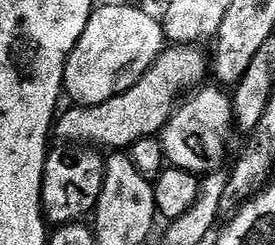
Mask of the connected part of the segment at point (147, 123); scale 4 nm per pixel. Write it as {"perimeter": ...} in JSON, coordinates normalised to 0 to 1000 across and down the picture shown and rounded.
{"perimeter":[[[713,180],[615,184],[567,233],[560,261],[502,322],[491,351],[476,351],[458,376],[353,433],[262,441],[276,449],[247,449],[236,465],[229,453],[196,498],[200,559],[218,559],[207,563],[218,571],[287,571],[349,604],[396,596],[396,616],[436,620],[476,604],[502,571],[578,551],[622,482],[625,453],[658,412],[662,388],[709,371],[745,331],[742,298],[760,298],[760,224],[727,204],[738,200]]]}

